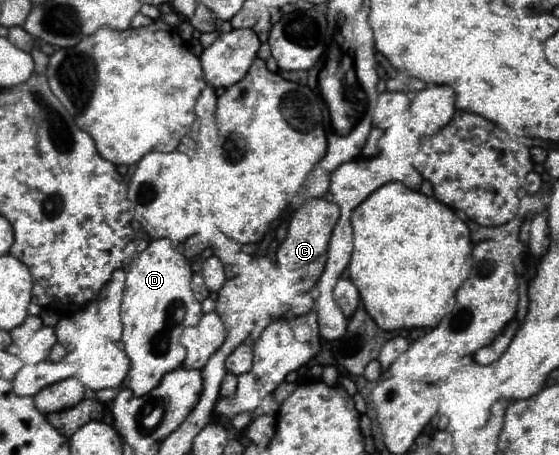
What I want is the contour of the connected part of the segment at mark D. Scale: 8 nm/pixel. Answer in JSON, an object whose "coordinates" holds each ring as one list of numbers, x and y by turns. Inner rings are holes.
{"coordinates":[[168,239,152,241,126,273,122,299,122,341,124,351,132,361,132,369,124,379,124,387,134,395,150,393,168,371,184,363,186,349,178,341,180,333,184,327,196,325,202,319,202,307,192,293,190,279,192,269,188,259,178,253]]}

